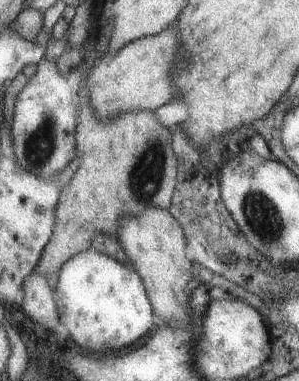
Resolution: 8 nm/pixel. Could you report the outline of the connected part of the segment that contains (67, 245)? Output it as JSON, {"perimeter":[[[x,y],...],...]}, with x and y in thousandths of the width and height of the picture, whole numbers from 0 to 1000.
{"perimeter":[[[274,157],[258,184],[268,189],[268,213],[254,236],[254,270],[261,307],[254,307],[254,336],[247,344],[251,417],[261,423],[247,462],[207,493],[204,514],[181,549],[181,601],[161,638],[144,651],[127,693],[114,701],[114,717],[134,722],[187,722],[234,675],[254,664],[301,651],[308,617],[318,609],[368,617],[388,625],[395,575],[408,564],[455,564],[475,559],[488,543],[528,543],[562,551],[569,522],[582,504],[589,478],[589,412],[572,386],[572,339],[548,333],[515,304],[508,291],[488,286],[448,286],[415,291],[401,302],[381,302],[375,312],[334,318],[314,307],[314,291],[294,270],[294,239],[288,239],[288,197],[321,171],[321,157]]]}

